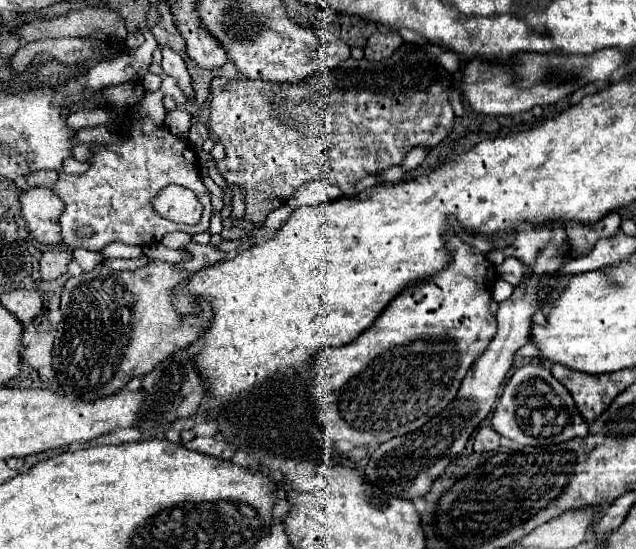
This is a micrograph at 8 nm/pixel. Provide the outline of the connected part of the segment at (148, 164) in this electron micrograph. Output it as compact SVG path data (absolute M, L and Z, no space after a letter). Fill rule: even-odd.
M139 115L133 119L133 129L127 129L127 141L113 145L91 143L89 171L81 175L59 172L53 193L65 203L59 217L63 243L69 247L85 247L101 251L113 241L127 245L151 245L159 243L165 233L185 231L189 235L203 233L209 229L211 219L211 193L201 181L199 159L185 137L169 133L167 127L155 125L149 117ZM141 127L141 129L135 129ZM167 185L181 185L191 189L203 203L203 215L197 225L179 225L163 219L153 209L153 197L159 195ZM79 227L91 227L93 235L79 237Z

